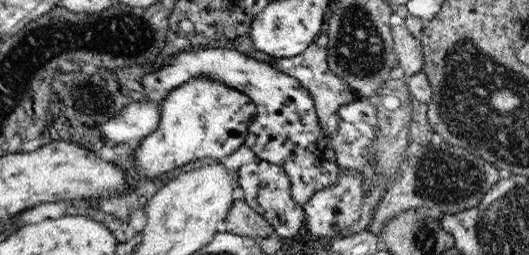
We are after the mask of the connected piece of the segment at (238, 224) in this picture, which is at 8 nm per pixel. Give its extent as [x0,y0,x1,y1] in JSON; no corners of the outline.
[224,200,275,237]

